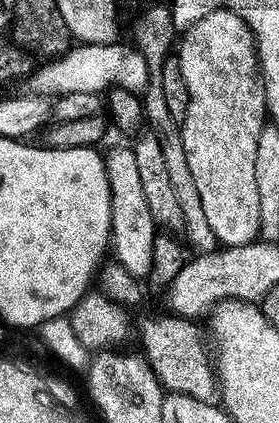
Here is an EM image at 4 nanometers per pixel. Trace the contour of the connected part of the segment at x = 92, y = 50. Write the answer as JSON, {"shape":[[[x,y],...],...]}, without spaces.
{"shape":[[[118,41],[113,44],[82,43],[72,46],[62,56],[46,60],[28,76],[28,89],[34,96],[56,97],[61,94],[88,92],[102,94],[112,88],[141,95],[149,83],[149,67],[132,44]]]}

